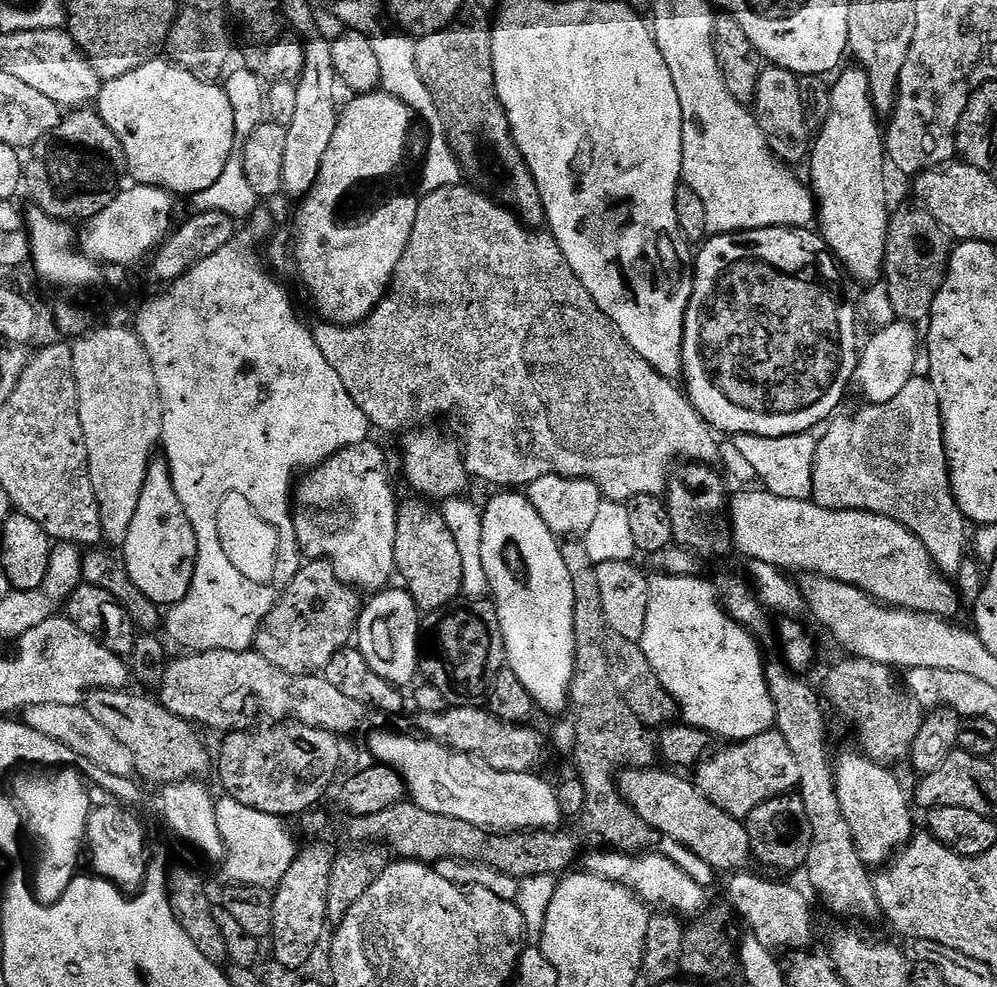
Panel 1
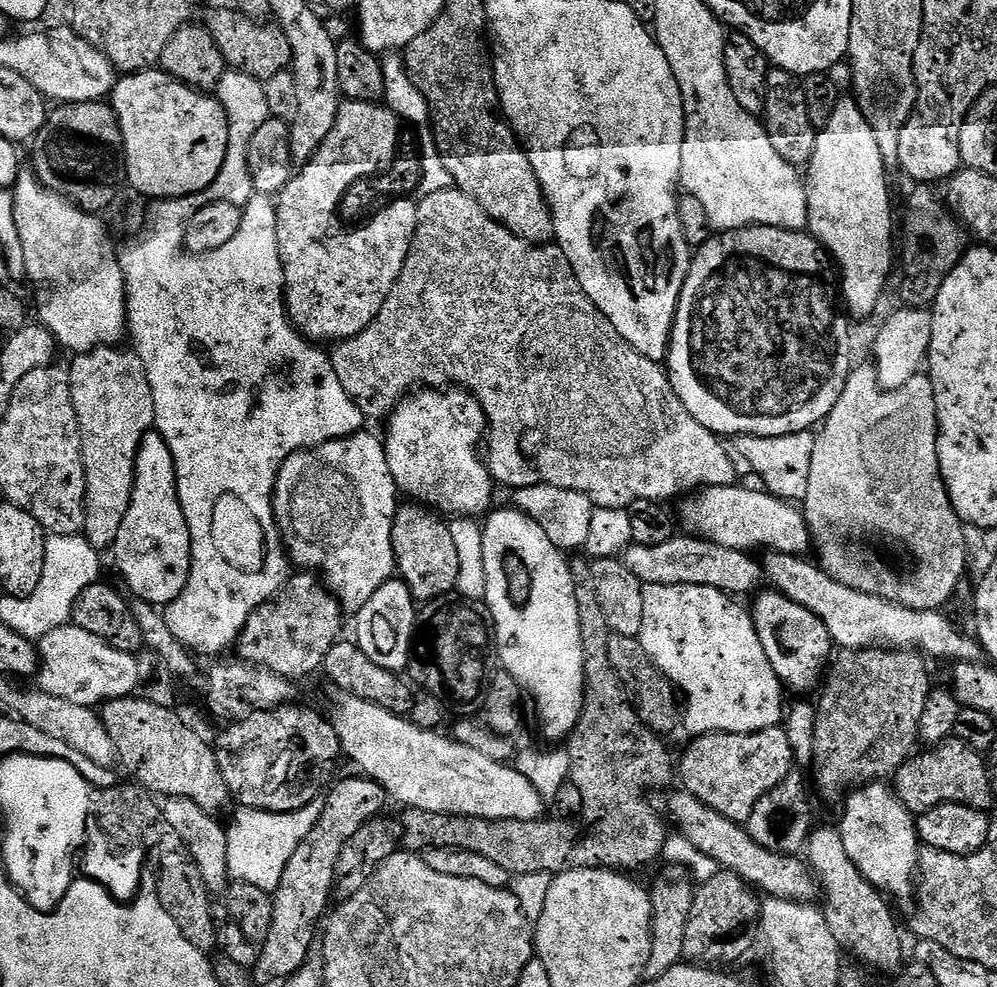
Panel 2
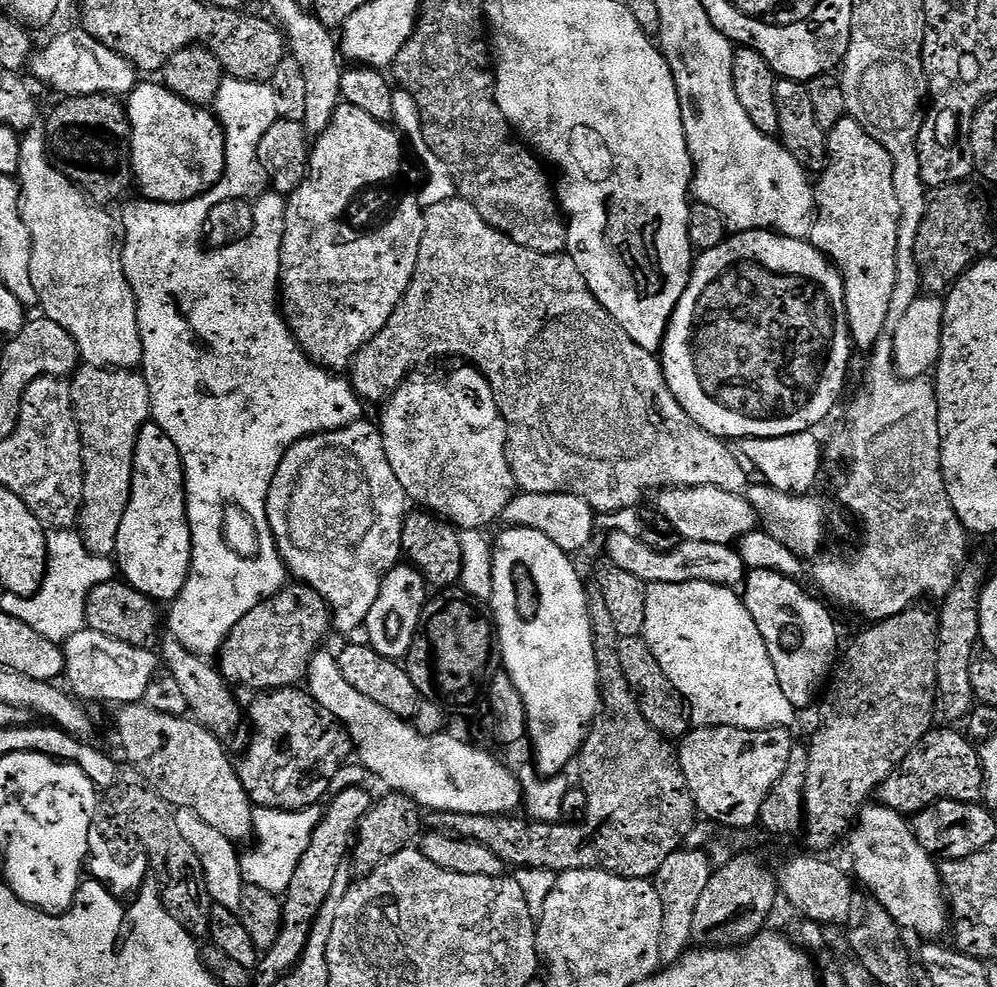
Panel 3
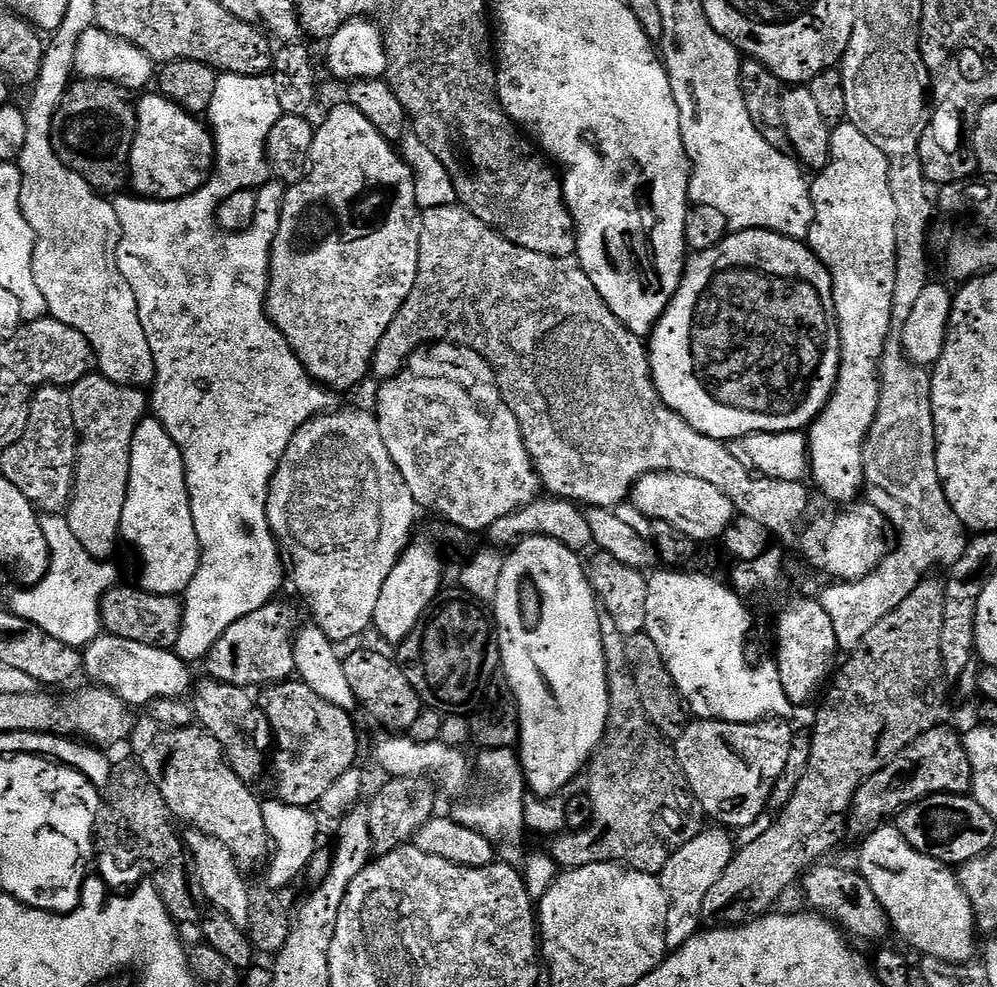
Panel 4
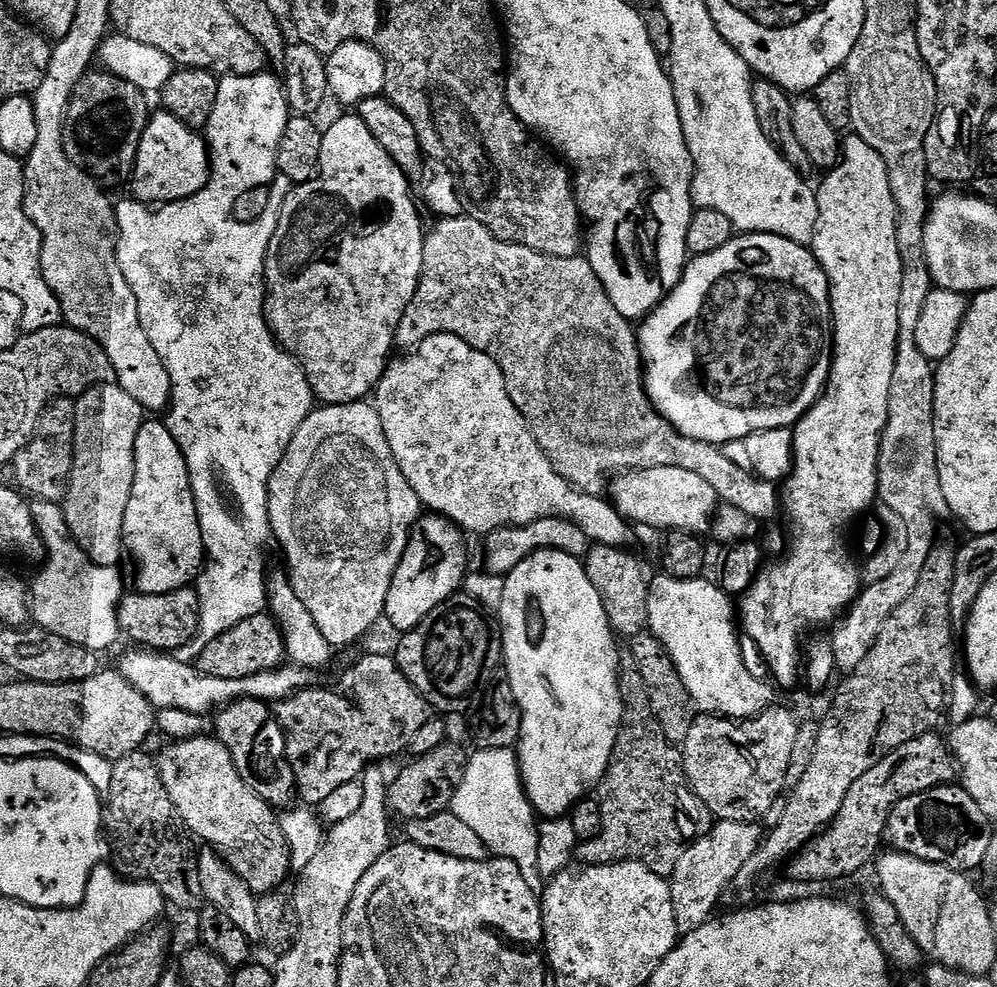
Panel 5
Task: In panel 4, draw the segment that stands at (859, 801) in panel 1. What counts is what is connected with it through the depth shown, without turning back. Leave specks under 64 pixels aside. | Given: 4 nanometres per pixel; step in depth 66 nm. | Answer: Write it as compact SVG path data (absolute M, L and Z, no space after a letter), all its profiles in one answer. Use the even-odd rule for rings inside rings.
M894 824L880 825L875 831L868 833L861 844L858 871L866 878L875 897L886 910L891 929L895 933L897 931L921 955L942 958L955 964L969 963L975 957L972 955L975 952L977 955L978 952L978 925L976 912L972 909L970 898L962 890L959 875L949 865L914 850Z

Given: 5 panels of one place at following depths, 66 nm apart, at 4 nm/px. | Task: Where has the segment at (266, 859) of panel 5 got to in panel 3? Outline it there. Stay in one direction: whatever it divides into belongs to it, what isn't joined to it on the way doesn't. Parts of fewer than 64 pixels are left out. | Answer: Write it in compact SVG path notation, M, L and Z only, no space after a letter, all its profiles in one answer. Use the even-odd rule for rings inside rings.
M142 702L121 705L117 712L116 726L129 765L143 774L167 804L192 809L236 844L253 835L254 805L219 737L189 717L159 714Z

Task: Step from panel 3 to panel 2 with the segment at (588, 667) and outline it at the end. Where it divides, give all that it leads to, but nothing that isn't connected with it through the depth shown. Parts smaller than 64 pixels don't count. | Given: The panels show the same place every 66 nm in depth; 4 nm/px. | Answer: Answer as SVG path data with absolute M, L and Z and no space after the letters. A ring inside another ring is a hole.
M507 507L501 512L493 511L482 524L482 552L486 557L483 603L487 604L492 615L494 652L499 663L500 660L504 663L501 664L503 671L516 679L531 703L532 700L536 703L545 738L564 742L578 726L584 705L584 647L572 565L569 557L564 557L567 555L550 542L548 532L537 520L531 520L525 512L517 512L515 507Z

